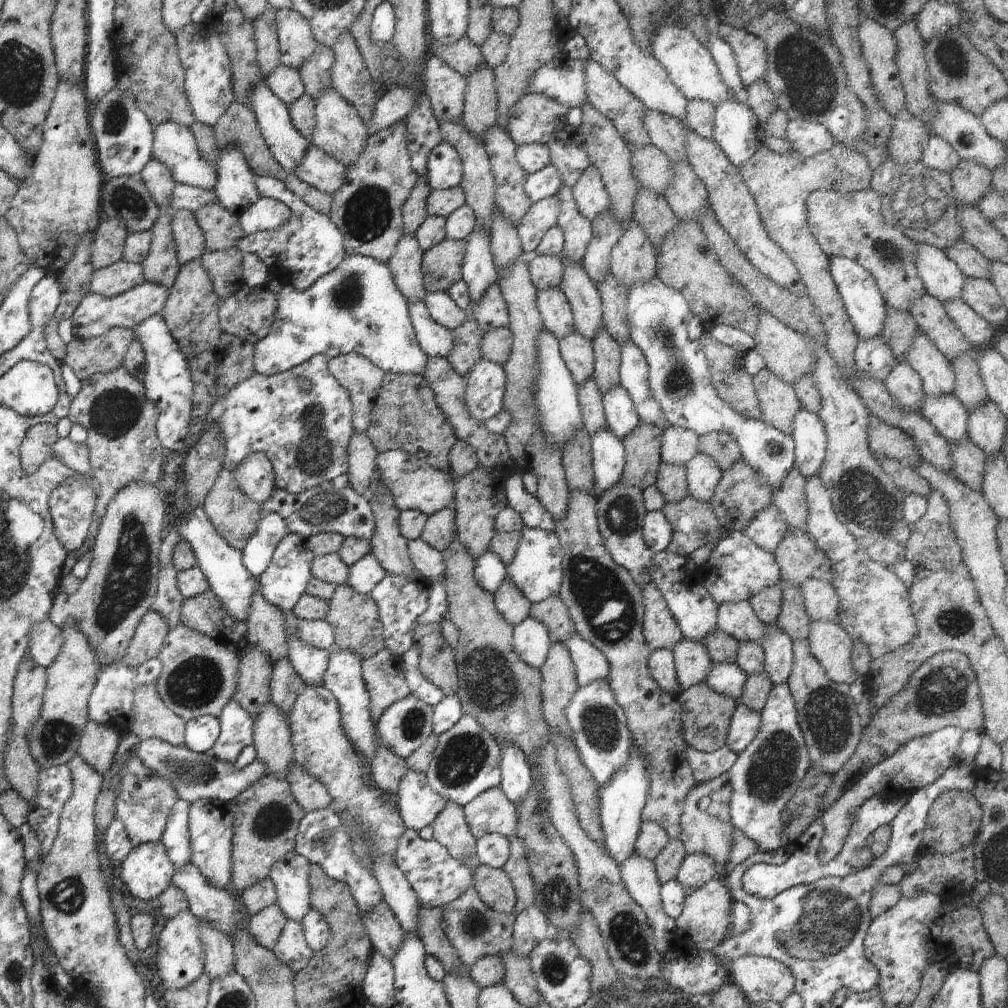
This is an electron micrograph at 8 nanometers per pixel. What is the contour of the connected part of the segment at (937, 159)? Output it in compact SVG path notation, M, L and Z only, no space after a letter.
M932 134L923 152L921 162L928 169L951 173L961 161L958 153L938 135Z

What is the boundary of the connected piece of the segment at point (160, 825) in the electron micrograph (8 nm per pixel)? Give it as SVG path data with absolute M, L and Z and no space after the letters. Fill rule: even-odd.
M134 756L119 771L119 791L115 800L115 813L124 823L128 838L134 847L139 844L158 842L163 837L173 806L179 799L177 790L166 778L144 766L144 763Z

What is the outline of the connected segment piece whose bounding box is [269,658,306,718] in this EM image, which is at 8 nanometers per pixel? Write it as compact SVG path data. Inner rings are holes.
M288 658L273 664L270 679L271 701L286 715L293 707L296 697L302 692L306 684L302 677L294 670Z

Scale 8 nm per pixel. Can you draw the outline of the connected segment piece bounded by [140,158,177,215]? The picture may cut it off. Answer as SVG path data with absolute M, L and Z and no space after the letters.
M152 159L140 172L145 187L155 200L159 208L159 214L173 213L171 208L171 196L177 185L171 170L159 160Z

